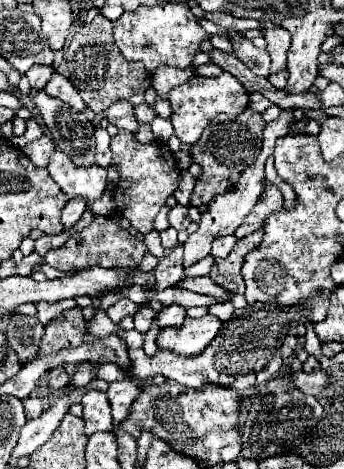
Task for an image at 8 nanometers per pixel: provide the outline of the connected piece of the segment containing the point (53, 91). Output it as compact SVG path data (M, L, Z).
M57 71L53 73L53 77L49 79L49 83L45 85L43 91L45 91L47 95L51 95L51 97L57 97L57 99L65 101L69 107L73 107L73 109L77 109L77 111L83 111L83 109L85 109L85 103L83 103L83 99L79 97L77 89L71 85L71 81L69 81L67 77L59 75Z

